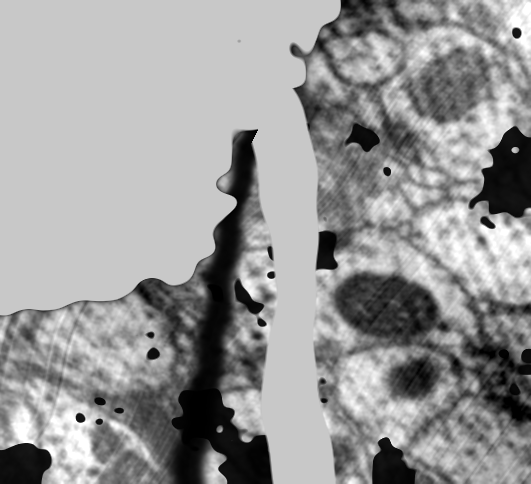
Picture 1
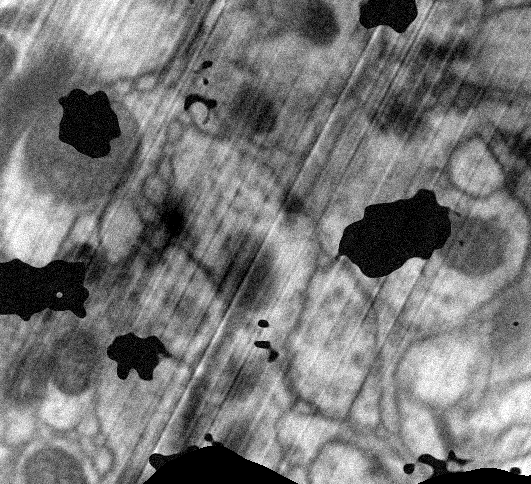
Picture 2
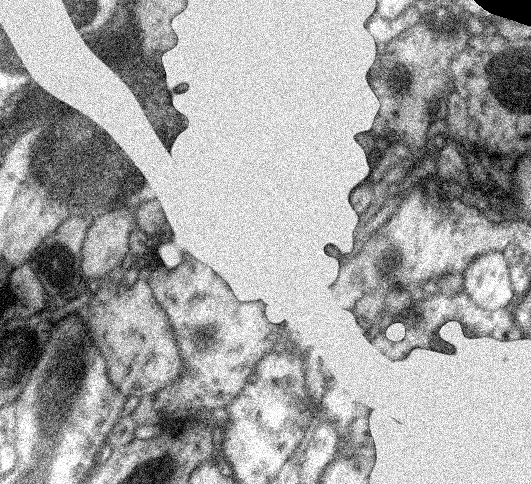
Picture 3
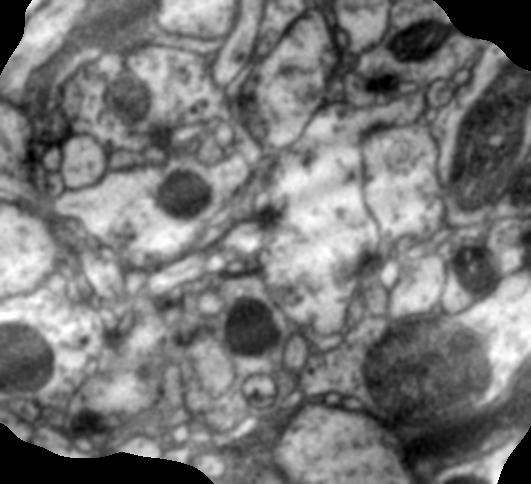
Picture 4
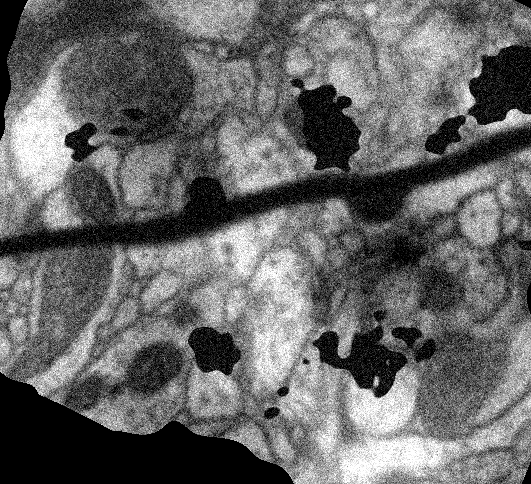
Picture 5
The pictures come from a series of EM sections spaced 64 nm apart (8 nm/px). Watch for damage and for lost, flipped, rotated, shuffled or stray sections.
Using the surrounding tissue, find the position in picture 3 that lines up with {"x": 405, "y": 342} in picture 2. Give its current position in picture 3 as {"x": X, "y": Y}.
{"x": 328, "y": 452}

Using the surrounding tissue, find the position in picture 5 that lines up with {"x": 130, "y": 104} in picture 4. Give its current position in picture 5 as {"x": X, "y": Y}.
{"x": 437, "y": 282}

